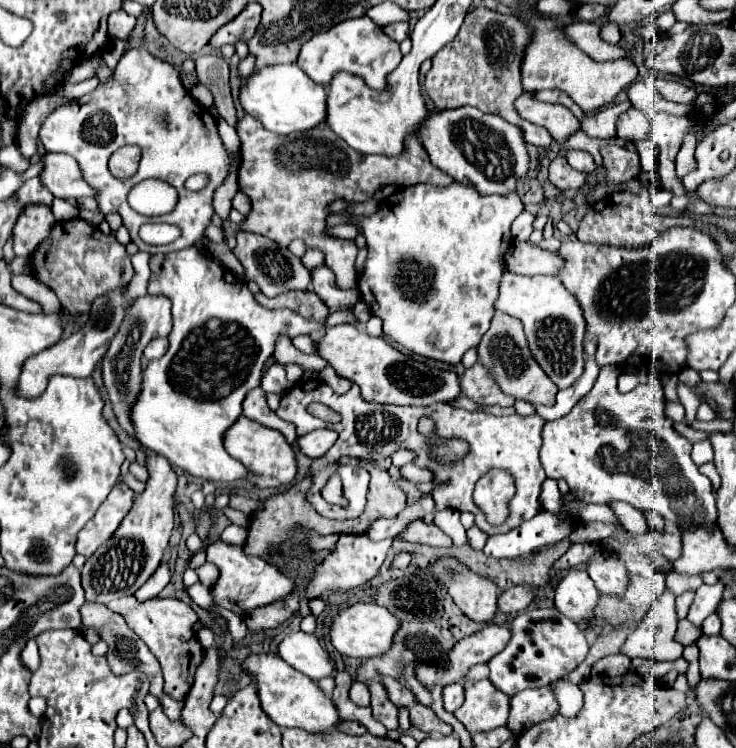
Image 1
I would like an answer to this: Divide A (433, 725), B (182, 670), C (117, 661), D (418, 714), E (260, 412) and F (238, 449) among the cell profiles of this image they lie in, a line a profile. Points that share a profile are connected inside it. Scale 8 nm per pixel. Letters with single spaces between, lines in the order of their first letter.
A D
B
C
E
F

